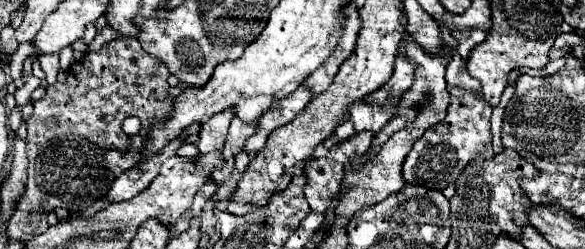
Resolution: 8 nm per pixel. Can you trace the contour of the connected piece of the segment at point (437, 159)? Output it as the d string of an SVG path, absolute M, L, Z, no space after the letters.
M451 88L449 92L451 92L451 104L449 104L449 114L445 116L445 122L439 122L437 126L429 128L415 142L413 150L405 158L405 164L403 164L405 184L443 190L459 178L459 174L471 160L475 158L489 160L495 156L491 146L491 124L489 124L493 108L473 90Z

